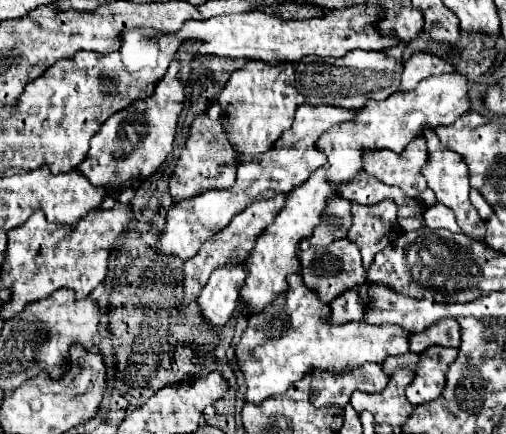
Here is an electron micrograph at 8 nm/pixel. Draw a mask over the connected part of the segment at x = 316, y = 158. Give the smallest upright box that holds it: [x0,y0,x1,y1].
[155,104,357,262]

